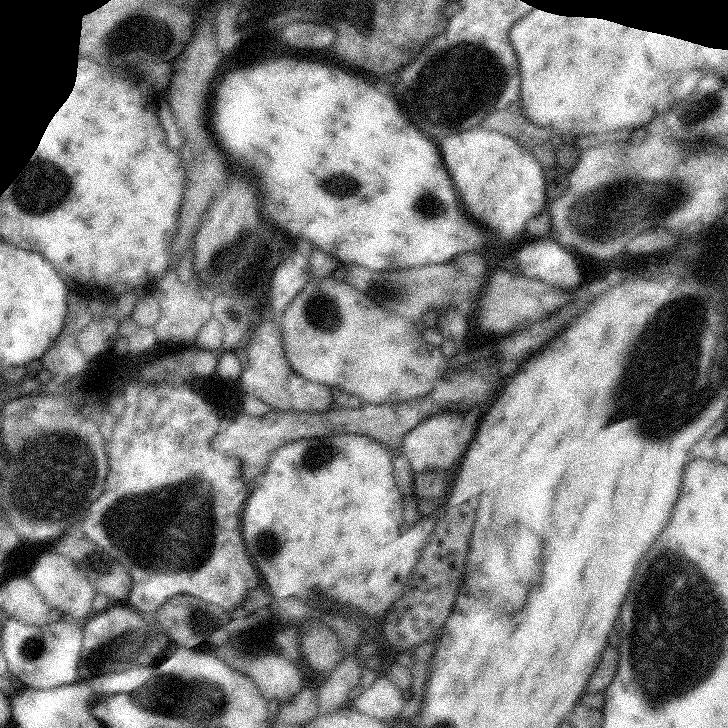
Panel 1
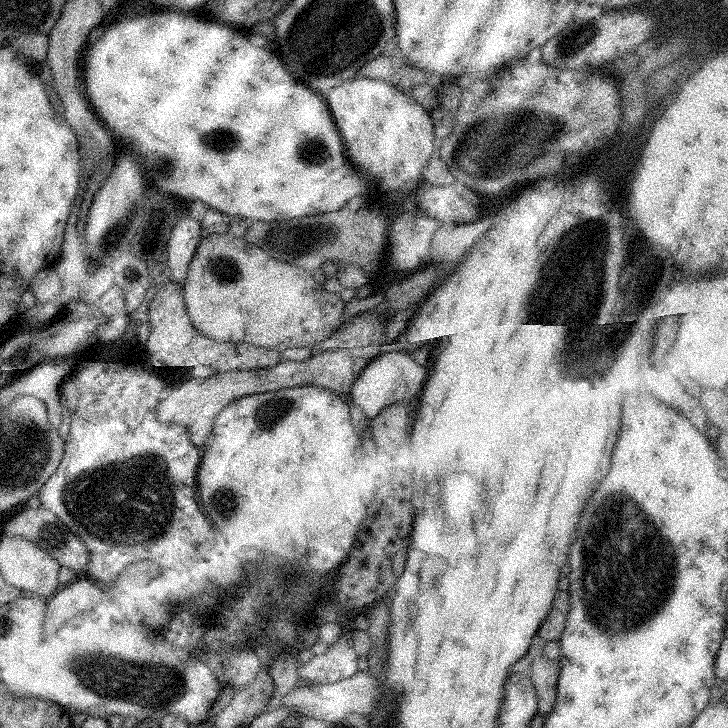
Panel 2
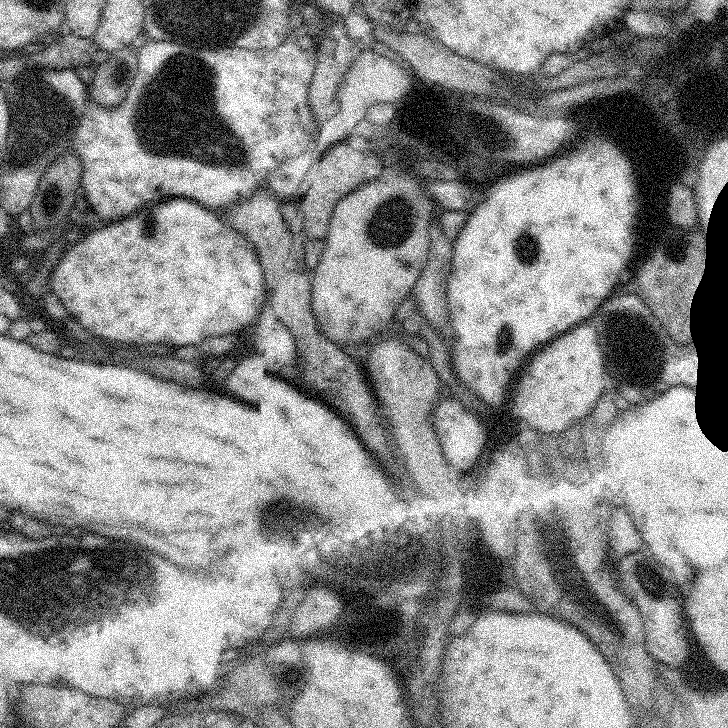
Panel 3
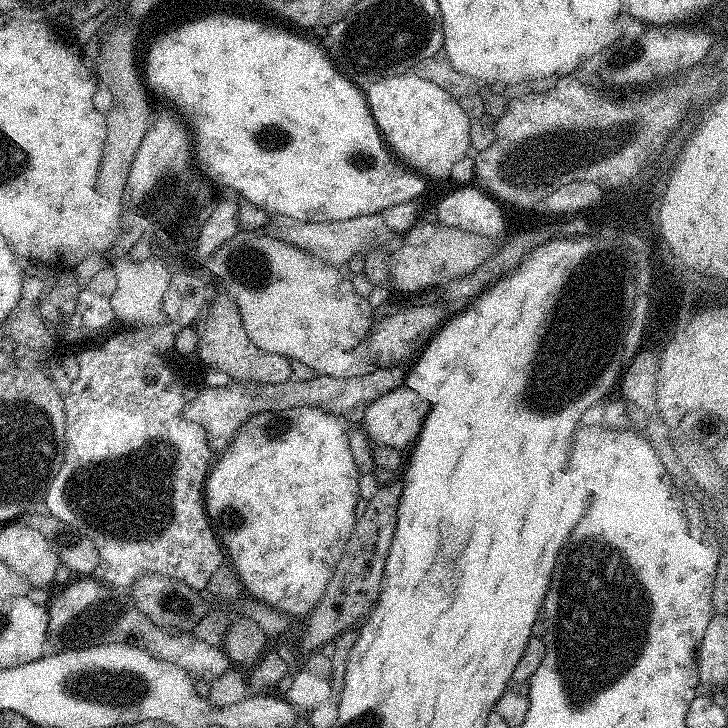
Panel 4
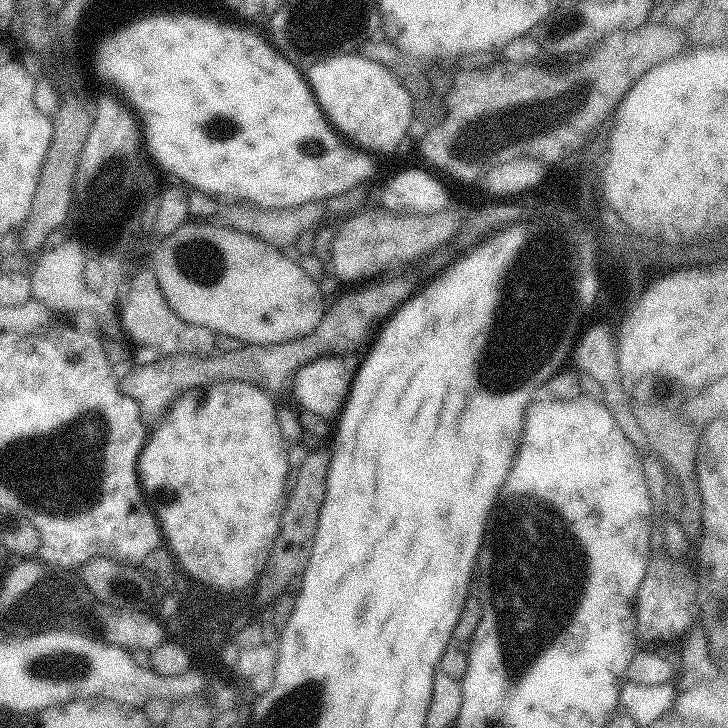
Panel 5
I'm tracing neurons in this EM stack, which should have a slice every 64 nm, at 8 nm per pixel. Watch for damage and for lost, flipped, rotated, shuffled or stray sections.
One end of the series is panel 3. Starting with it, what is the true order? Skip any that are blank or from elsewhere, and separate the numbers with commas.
3, 5, 4, 1, 2

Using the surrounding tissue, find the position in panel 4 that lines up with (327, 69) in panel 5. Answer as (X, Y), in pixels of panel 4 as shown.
(387, 85)

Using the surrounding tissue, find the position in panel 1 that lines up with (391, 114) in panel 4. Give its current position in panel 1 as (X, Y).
(466, 163)

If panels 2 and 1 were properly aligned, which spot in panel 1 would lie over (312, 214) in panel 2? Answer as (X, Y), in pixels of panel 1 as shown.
(418, 265)

